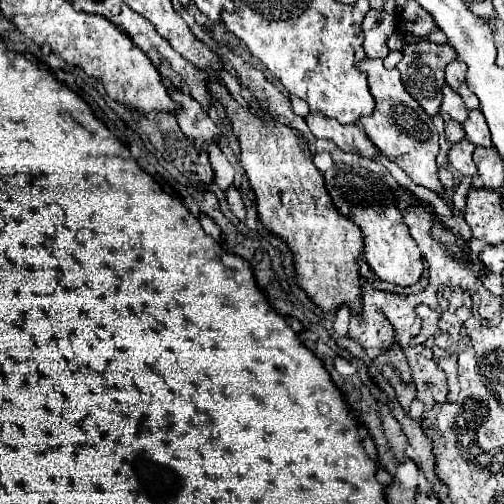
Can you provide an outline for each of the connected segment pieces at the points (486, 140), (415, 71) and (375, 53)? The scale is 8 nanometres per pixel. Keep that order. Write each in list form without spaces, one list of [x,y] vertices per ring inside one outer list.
[[[473,109],[469,111],[469,119],[463,125],[467,139],[477,145],[477,147],[493,147],[491,143],[491,133],[489,127],[485,123],[485,117],[481,115],[481,109]]]
[[[421,41],[415,45],[403,45],[403,59],[397,69],[401,73],[403,85],[409,95],[427,111],[427,115],[435,117],[441,109],[441,87],[445,85],[445,67],[455,59],[455,51],[447,45],[437,45],[431,41]]]
[[[369,11],[363,19],[361,25],[363,33],[365,33],[365,41],[363,41],[363,49],[367,53],[367,57],[381,57],[385,59],[389,49],[387,49],[387,41],[389,37],[395,33],[397,25],[395,25],[395,15],[389,15],[385,11]]]

